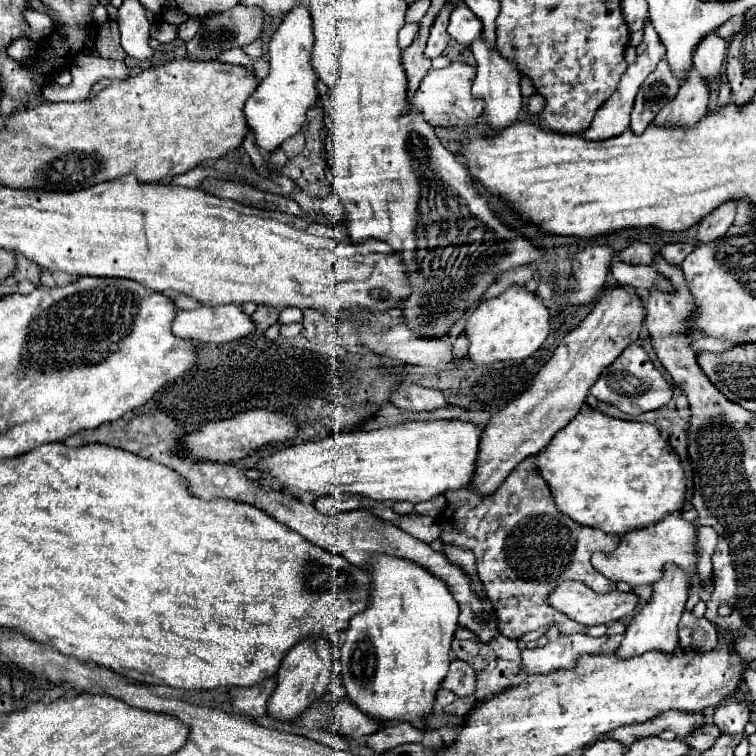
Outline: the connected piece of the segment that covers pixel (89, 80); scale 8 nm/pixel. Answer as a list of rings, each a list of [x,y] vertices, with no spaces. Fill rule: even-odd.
[[[82,50],[70,64],[72,84],[62,88],[56,82],[46,84],[42,90],[44,98],[50,102],[76,102],[86,100],[90,88],[102,78],[126,78],[130,68],[118,60],[102,60],[96,58],[92,52]]]

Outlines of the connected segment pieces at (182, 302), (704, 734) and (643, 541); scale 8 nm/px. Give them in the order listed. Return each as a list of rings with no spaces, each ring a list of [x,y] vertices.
[[[170,292],[170,298],[174,298],[174,302],[180,306],[180,310],[192,310],[192,308],[198,308],[198,306],[204,304],[204,302],[194,300],[194,298],[186,296],[186,294],[180,294],[180,292]]]
[[[706,724],[704,728],[700,728],[700,730],[696,730],[694,734],[686,736],[684,742],[686,742],[690,748],[694,748],[694,750],[704,752],[704,750],[708,750],[708,748],[716,742],[718,734],[720,734],[720,730],[716,728],[716,724]]]
[[[670,514],[668,518],[660,520],[654,526],[648,526],[644,530],[632,530],[626,536],[620,538],[620,546],[612,554],[594,554],[592,566],[602,572],[606,578],[618,582],[624,580],[632,588],[654,584],[662,578],[664,566],[674,564],[680,568],[690,582],[690,592],[698,594],[700,578],[698,578],[698,532],[696,526],[688,520],[684,520],[680,514]]]

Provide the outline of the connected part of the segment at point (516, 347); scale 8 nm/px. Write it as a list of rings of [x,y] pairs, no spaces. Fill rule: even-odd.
[[[512,284],[500,296],[482,300],[468,318],[464,332],[470,338],[468,358],[474,360],[478,366],[502,360],[528,358],[548,338],[550,310],[544,306],[544,302],[538,298],[536,292],[528,290],[526,284]]]

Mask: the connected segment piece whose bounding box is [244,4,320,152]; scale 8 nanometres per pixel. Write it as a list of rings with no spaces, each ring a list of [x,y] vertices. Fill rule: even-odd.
[[[304,4],[294,6],[274,32],[270,46],[268,46],[268,58],[270,58],[270,74],[258,84],[256,92],[246,100],[244,116],[248,126],[252,128],[256,142],[262,150],[272,152],[278,148],[286,138],[294,136],[304,120],[306,112],[314,106],[318,98],[318,74],[312,66],[312,46],[314,46],[314,34],[312,34],[312,18]]]

